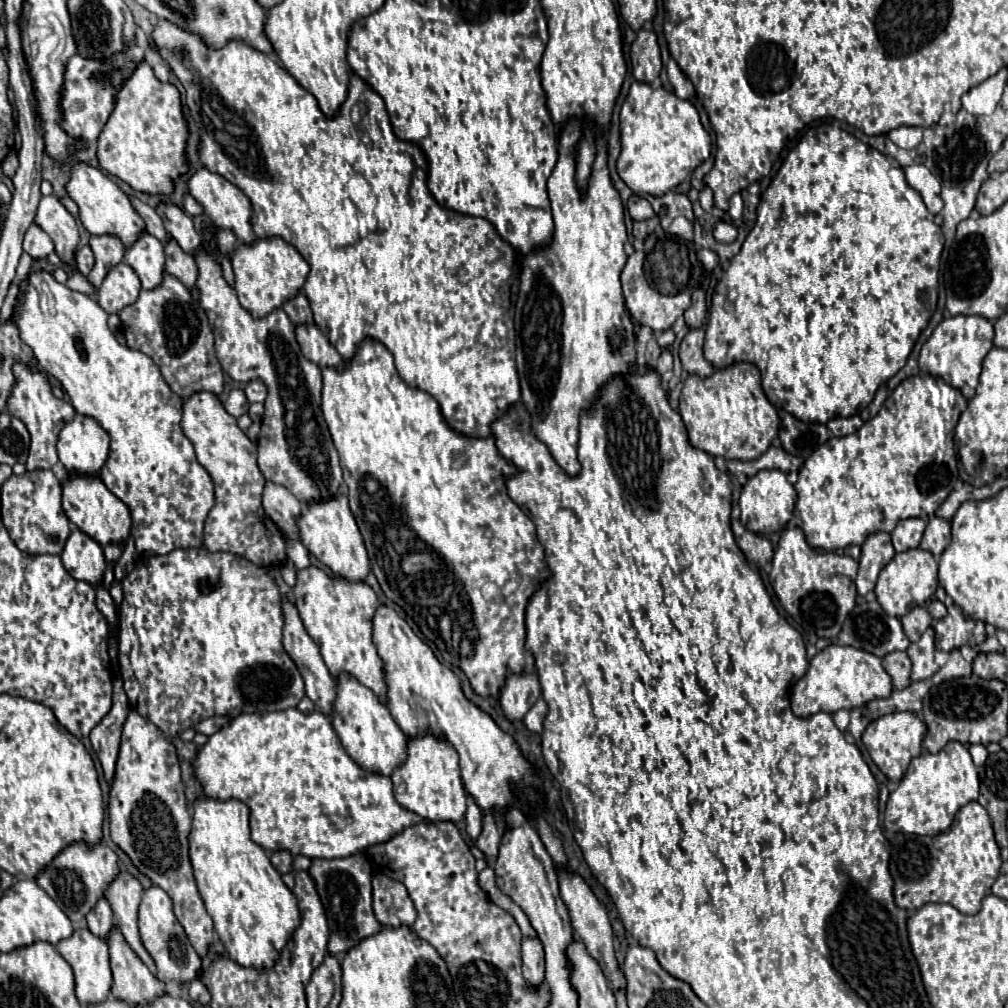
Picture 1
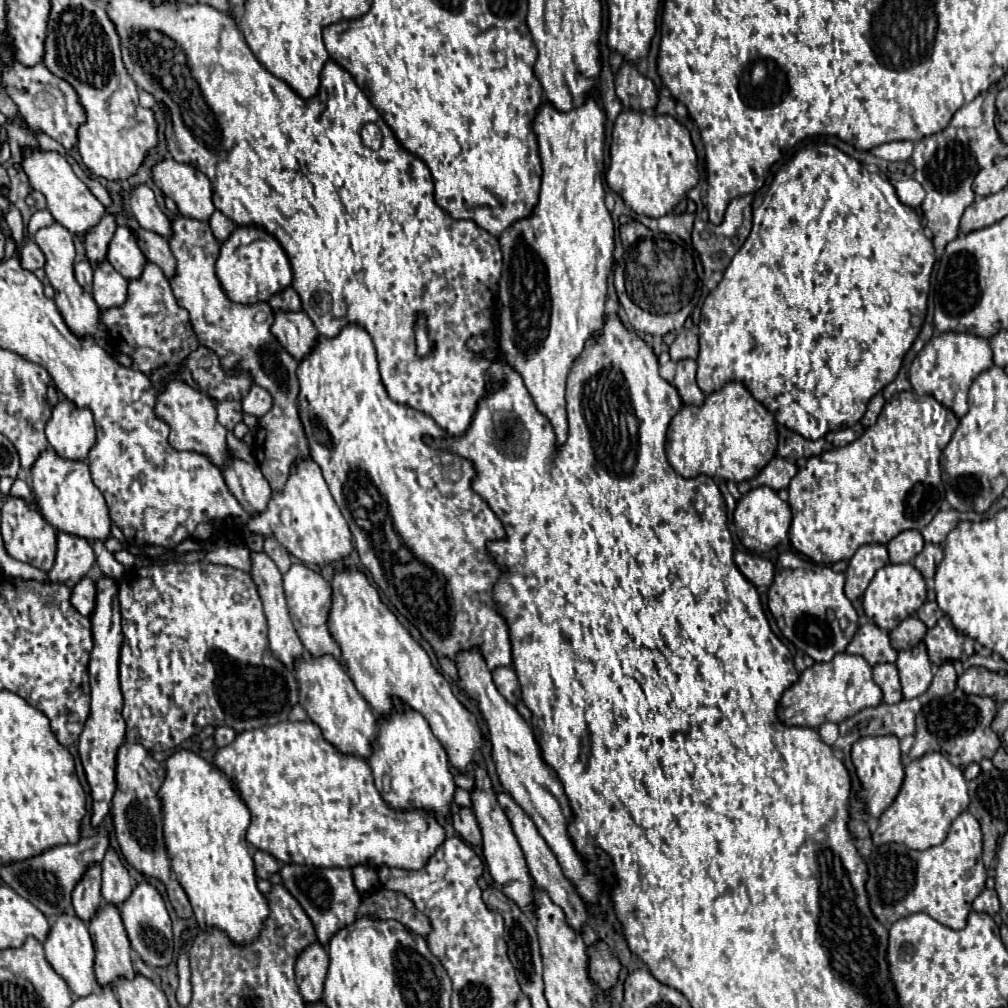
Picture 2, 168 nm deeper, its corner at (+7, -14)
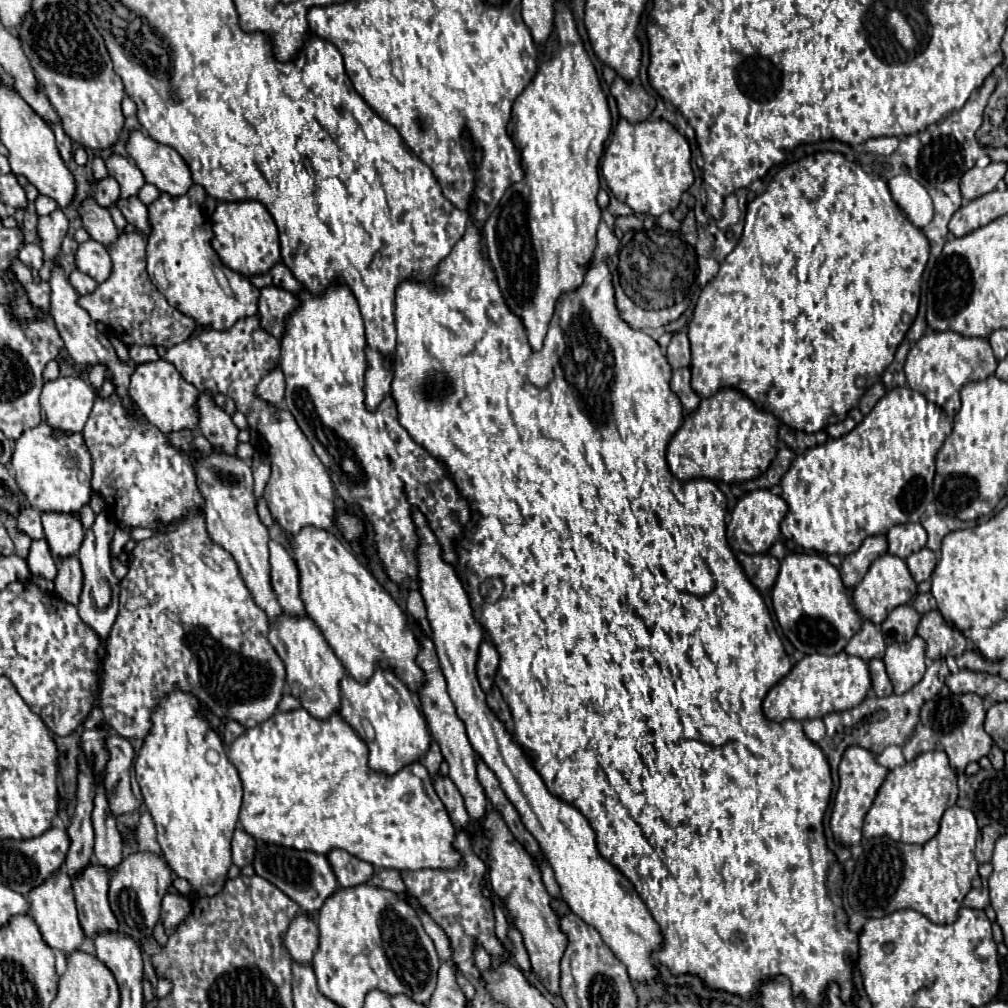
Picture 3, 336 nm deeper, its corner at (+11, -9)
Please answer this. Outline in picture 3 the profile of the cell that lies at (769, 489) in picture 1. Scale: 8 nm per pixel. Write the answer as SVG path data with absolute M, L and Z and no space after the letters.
M753 490L749 494L745 494L733 508L731 514L731 522L727 524L727 540L729 546L739 548L747 554L761 554L767 552L773 542L781 536L779 532L779 524L787 514L787 504L783 502L781 496L771 494L769 490Z

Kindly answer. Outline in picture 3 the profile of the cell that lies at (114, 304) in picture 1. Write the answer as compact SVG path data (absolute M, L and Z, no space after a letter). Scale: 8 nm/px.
M95 240L79 244L75 254L75 264L81 272L89 274L97 284L105 282L111 276L111 256L105 246Z

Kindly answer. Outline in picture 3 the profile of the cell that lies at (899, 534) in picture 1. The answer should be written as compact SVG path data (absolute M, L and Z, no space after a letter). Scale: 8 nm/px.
M905 522L905 524L893 526L887 532L887 542L889 542L889 554L905 560L909 554L913 554L925 546L927 532L923 530L921 524Z

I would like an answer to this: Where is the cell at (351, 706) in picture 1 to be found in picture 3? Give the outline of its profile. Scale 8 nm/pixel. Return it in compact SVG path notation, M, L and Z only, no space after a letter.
M281 614L281 618L277 618L269 626L267 638L281 656L287 670L289 692L301 702L301 706L317 720L327 720L335 716L339 712L339 702L341 702L339 682L347 676L347 670L343 668L341 660L335 656L327 640L323 638L317 624L309 616L293 618L289 614Z

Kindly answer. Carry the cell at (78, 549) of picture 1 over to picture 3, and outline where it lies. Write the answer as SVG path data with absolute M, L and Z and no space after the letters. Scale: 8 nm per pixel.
M45 512L41 514L41 522L43 522L45 538L47 538L47 544L51 548L55 562L79 552L85 530L77 516Z

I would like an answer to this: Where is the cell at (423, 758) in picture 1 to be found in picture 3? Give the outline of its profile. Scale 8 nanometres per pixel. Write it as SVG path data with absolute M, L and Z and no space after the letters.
M377 668L367 684L359 684L353 678L345 678L341 682L341 716L343 720L365 740L367 730L365 724L371 724L375 730L375 740L369 746L369 768L383 774L397 774L403 766L423 760L431 746L431 732L427 726L427 718L423 714L421 702L415 694L407 690L407 686L395 676L393 670Z

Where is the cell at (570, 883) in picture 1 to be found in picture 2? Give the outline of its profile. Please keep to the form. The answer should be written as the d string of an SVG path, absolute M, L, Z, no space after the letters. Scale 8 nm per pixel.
M497 793L497 801L501 805L501 809L505 811L509 823L511 823L511 829L523 849L523 855L525 855L525 861L527 861L527 867L529 867L529 873L533 877L533 881L543 887L547 891L547 895L551 897L553 903L557 903L563 911L565 911L565 917L567 917L567 923L571 929L575 929L577 933L581 933L581 927L583 923L587 921L587 909L583 907L583 901L579 899L579 895L575 895L575 891L571 891L571 883L567 883L567 879L563 879L563 871L559 871L559 861L555 859L555 855L551 853L551 849L547 847L547 843L543 841L543 837L539 835L535 823L531 821L531 817L511 799L509 793Z

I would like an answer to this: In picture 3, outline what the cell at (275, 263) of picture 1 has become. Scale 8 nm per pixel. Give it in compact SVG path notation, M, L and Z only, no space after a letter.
M221 202L213 212L213 234L215 236L211 246L217 252L219 260L245 278L267 274L267 270L271 270L275 262L281 262L279 232L271 214L261 202Z

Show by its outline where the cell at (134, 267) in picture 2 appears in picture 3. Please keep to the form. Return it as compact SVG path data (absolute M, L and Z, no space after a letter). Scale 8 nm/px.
M93 198L83 202L83 206L79 208L79 214L81 214L83 226L91 234L91 238L97 240L99 244L103 244L105 248L109 248L111 242L115 242L115 238L119 238L119 228L115 226L109 210L95 206Z

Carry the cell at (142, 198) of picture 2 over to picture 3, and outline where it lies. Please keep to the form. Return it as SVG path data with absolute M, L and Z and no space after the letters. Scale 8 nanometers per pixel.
M111 156L107 160L109 174L119 182L121 186L121 198L133 198L139 194L139 190L145 186L145 178L141 170L121 156Z

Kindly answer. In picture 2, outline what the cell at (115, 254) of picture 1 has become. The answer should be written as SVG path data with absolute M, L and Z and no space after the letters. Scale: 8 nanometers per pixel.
M107 213L101 217L101 221L91 227L85 235L85 251L91 263L99 263L107 257L107 243L111 241L111 235L115 233L117 221L113 213Z

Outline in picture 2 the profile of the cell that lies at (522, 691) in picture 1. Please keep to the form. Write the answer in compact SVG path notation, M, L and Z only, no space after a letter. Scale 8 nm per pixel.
M497 667L493 669L493 683L497 687L497 691L511 701L513 705L521 699L521 691L519 691L519 681L517 675L513 671L513 667Z

